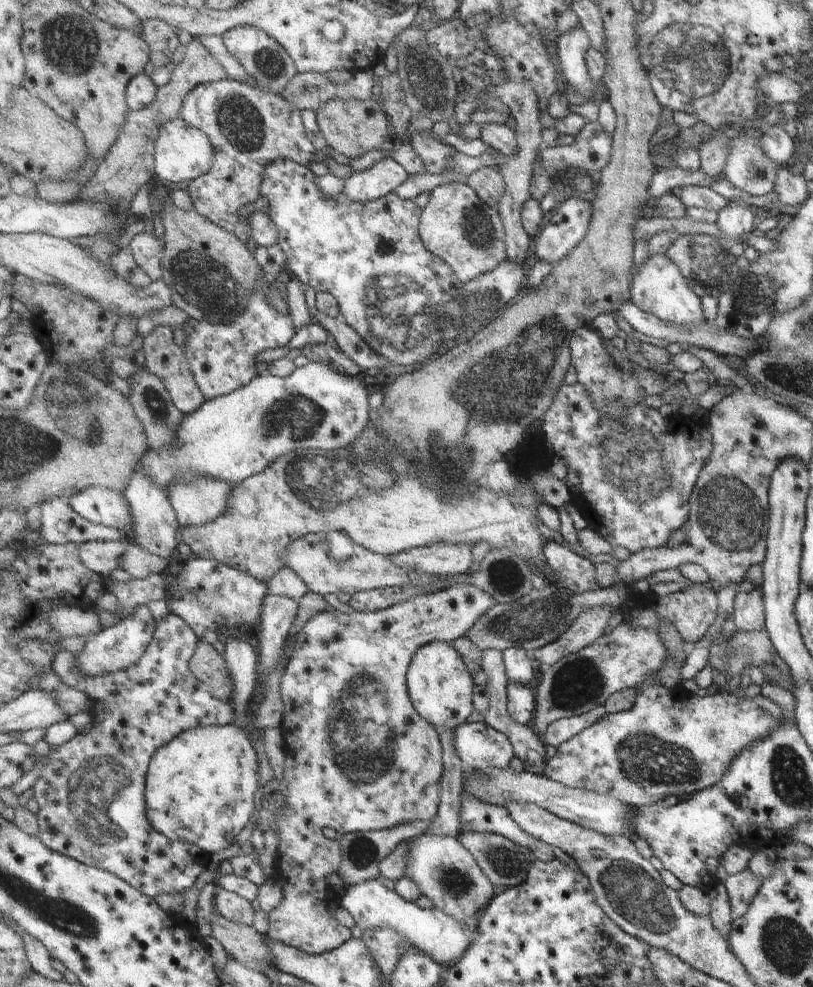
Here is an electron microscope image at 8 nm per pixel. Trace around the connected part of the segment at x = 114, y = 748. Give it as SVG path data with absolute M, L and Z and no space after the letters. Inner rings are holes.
M170 613L165 620L156 623L153 642L145 656L133 664L133 670L85 676L79 670L75 653L61 651L53 660L53 671L63 684L84 691L95 701L96 716L94 727L86 734L78 734L71 742L50 749L48 760L34 782L33 797L41 810L37 814L41 828L38 837L51 850L77 859L87 866L109 871L154 899L160 894L181 894L191 888L199 874L207 868L209 854L196 844L169 840L149 822L145 789L150 762L157 750L183 732L197 730L199 726L227 726L235 722L235 712L229 701L221 702L213 698L206 684L197 680L191 672L189 662L199 644L200 638L197 638L185 619Z

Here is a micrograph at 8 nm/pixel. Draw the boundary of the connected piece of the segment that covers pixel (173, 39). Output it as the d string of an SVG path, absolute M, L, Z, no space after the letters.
M151 19L143 23L145 38L151 50L150 62L154 68L167 66L177 46L182 46L177 35L172 31L172 26L163 20Z

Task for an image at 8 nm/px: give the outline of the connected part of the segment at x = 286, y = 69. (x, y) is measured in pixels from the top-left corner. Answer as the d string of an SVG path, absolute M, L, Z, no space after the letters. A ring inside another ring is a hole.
M237 26L222 34L222 37L229 52L245 66L247 76L255 78L265 92L280 95L297 76L296 62L288 50L263 30L254 26Z

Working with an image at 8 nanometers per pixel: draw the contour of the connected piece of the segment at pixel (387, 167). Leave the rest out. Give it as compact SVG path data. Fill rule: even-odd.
M383 158L369 169L354 172L346 179L344 192L355 202L369 202L394 193L409 176L399 162Z

